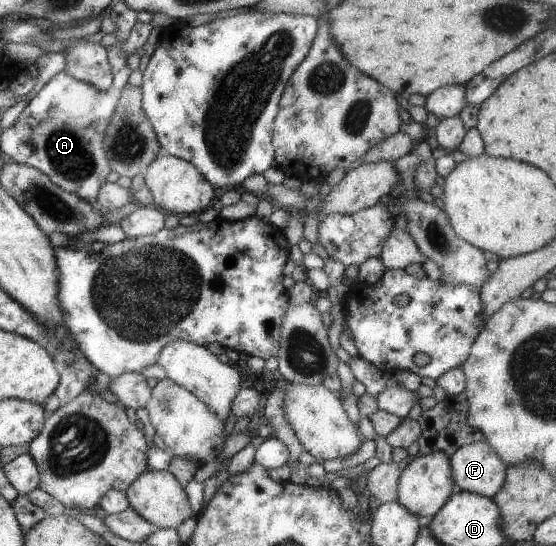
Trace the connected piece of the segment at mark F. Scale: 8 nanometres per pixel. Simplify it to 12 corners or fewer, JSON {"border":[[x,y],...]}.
{"border":[[486,440],[450,462],[458,490],[493,499],[507,466]]}

